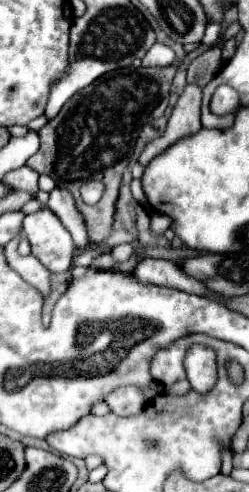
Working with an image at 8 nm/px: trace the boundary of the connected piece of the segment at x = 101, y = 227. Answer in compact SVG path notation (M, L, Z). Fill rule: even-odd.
M174 65L150 69L116 69L108 75L102 75L84 91L76 93L62 107L62 111L38 131L40 149L28 159L28 167L38 171L40 175L52 173L56 183L74 195L76 207L84 215L88 237L92 243L104 241L112 231L112 215L118 199L122 173L128 167L128 159L134 153L134 145L144 123L150 121L150 115L158 107L158 103L168 97L174 73ZM90 149L96 149L96 155L90 155L94 153ZM86 179L100 179L106 183L104 197L96 205L86 205L80 199L80 185Z

